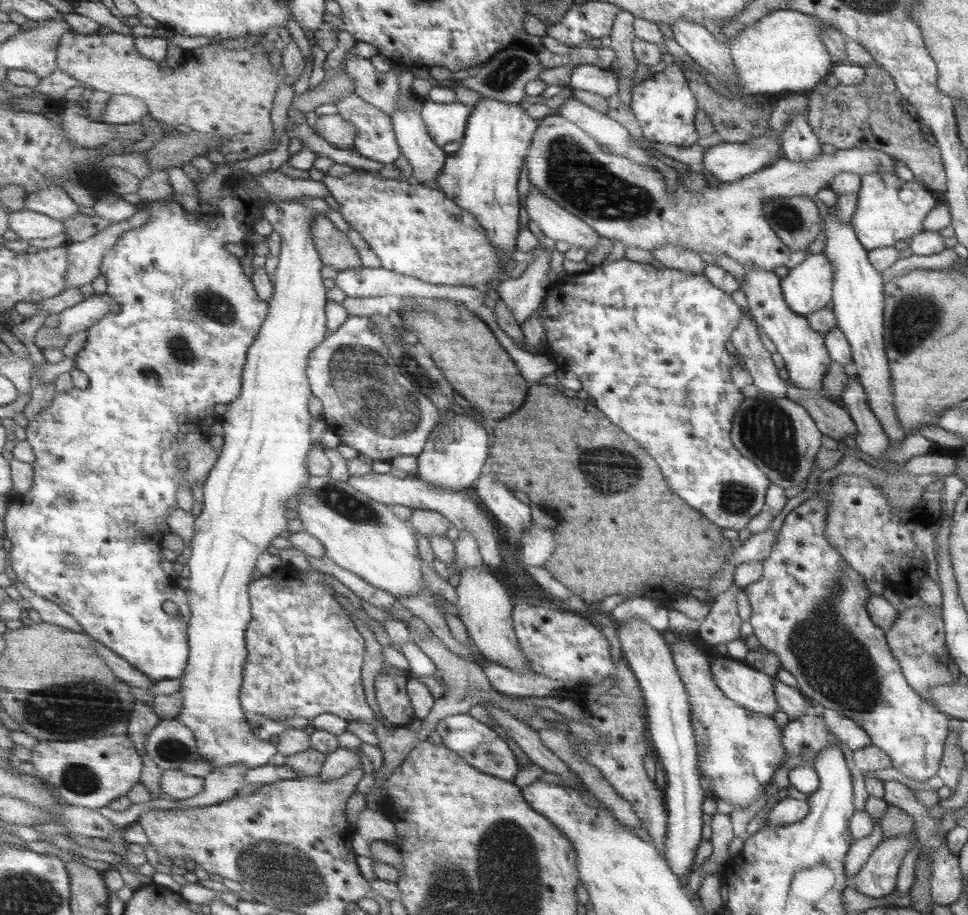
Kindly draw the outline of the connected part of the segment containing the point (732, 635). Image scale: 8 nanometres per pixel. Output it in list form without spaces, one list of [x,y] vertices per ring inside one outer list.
[[[734,583],[719,594],[709,605],[709,612],[699,623],[697,636],[707,644],[727,644],[740,636],[740,618],[735,605],[735,594],[741,590]]]

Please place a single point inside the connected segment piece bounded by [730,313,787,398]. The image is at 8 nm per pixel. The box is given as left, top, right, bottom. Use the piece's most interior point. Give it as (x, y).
(755, 359)

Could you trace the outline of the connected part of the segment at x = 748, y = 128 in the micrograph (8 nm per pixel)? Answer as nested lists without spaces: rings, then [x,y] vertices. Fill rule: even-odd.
[[[681,64],[680,69],[683,71],[685,78],[688,82],[689,90],[696,98],[696,106],[699,111],[702,111],[707,117],[709,122],[713,124],[714,132],[717,136],[726,143],[747,142],[752,137],[763,136],[769,132],[769,116],[774,110],[775,104],[771,104],[768,100],[768,95],[761,94],[755,96],[737,97],[723,97],[715,93],[708,85],[703,75],[695,72],[693,69],[688,68],[686,64]]]

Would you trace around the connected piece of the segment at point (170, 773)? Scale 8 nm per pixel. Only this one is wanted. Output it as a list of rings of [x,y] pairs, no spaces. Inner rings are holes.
[[[165,770],[161,776],[161,788],[178,801],[193,798],[203,792],[206,778],[185,774],[183,770]]]

